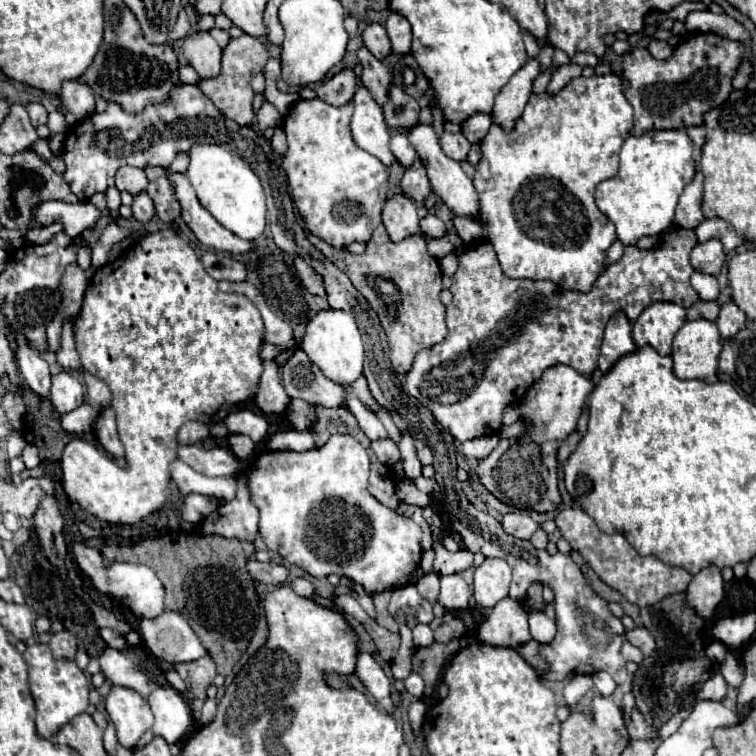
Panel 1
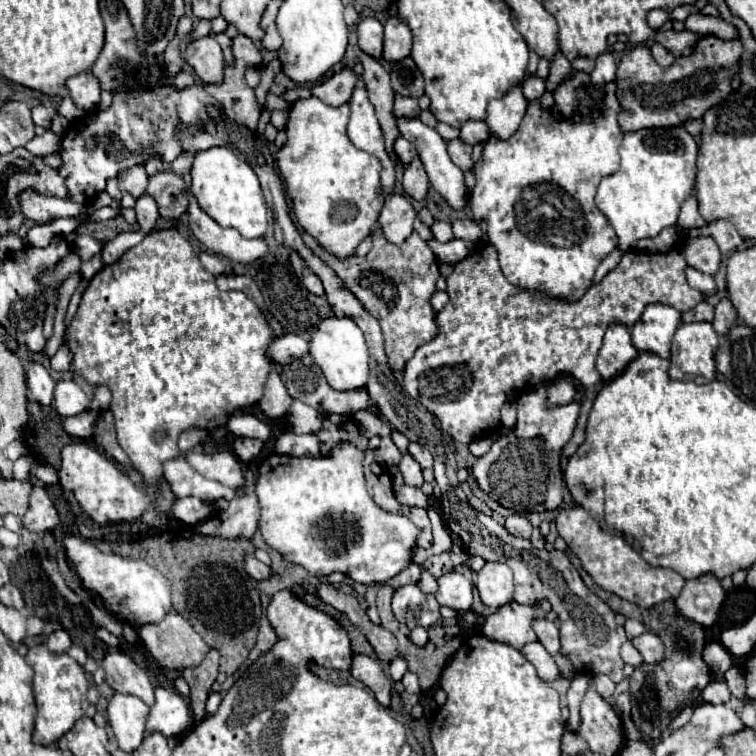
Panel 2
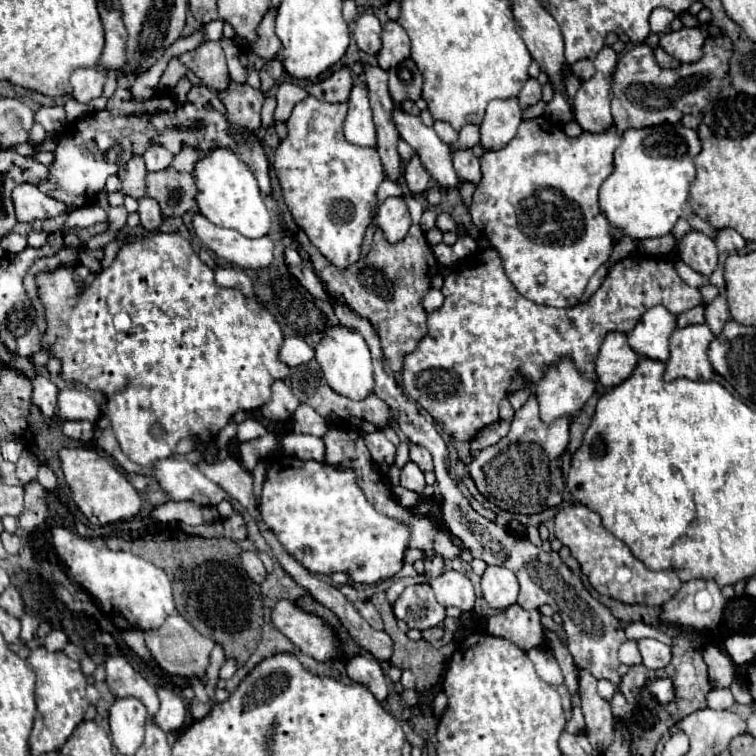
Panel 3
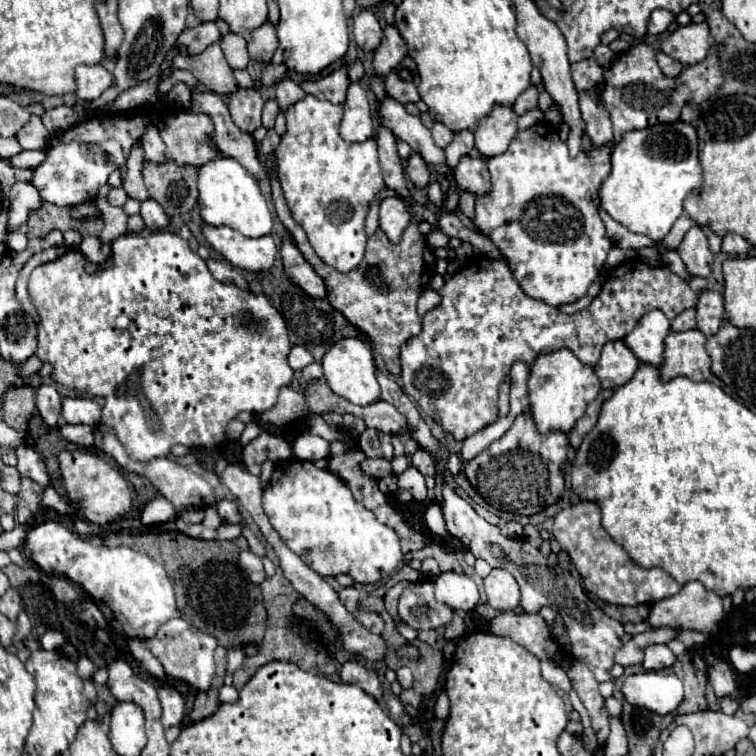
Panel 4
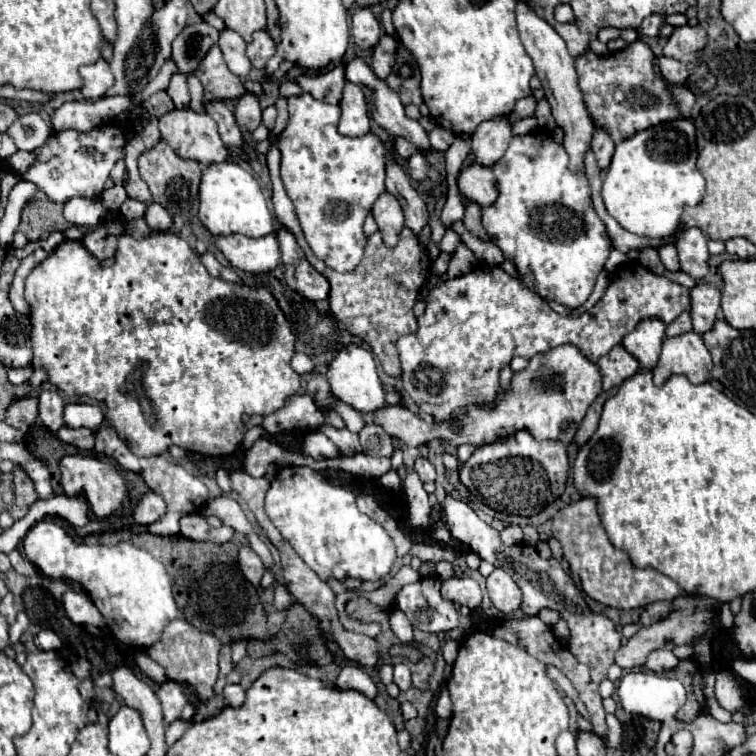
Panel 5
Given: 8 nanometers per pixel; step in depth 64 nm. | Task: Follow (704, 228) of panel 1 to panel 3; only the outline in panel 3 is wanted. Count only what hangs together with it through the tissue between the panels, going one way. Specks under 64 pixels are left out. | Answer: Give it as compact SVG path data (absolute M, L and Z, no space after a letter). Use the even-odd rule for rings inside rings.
M732 228L726 230L718 230L718 238L716 238L716 248L718 252L742 252L746 248L746 240Z

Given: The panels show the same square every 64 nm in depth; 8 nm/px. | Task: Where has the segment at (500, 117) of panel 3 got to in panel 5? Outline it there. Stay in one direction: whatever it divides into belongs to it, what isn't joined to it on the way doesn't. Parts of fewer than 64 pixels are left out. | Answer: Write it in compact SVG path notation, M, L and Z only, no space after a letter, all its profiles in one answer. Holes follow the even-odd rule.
M494 118L494 122L482 122L478 130L472 134L472 162L478 166L494 166L506 146L512 140L510 122L506 118Z

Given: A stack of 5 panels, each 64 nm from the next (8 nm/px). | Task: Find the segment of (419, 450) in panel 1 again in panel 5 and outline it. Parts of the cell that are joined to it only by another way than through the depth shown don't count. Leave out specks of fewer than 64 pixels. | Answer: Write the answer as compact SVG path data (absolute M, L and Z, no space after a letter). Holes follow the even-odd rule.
M418 458L416 460L416 472L422 478L422 482L434 482L436 480L436 470L426 458Z

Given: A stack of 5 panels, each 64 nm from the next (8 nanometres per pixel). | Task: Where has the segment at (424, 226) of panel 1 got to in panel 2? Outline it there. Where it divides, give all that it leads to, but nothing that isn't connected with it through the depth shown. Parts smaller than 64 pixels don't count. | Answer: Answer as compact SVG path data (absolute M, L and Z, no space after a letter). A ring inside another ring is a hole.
M434 222L432 224L432 228L430 228L432 232L440 232L440 242L450 242L450 240L454 240L454 234L452 234L452 226L448 224L448 222Z

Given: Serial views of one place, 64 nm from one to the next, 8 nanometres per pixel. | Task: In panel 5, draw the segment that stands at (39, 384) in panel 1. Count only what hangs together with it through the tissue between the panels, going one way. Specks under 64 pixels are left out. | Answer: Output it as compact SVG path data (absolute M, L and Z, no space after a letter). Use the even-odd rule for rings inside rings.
M42 390L38 398L40 420L50 432L58 432L64 426L64 402L54 390Z

